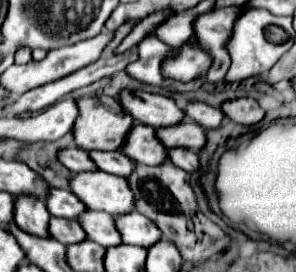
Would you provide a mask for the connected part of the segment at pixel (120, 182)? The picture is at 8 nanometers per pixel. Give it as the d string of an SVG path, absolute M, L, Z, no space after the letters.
M83 171L73 173L69 185L71 191L89 209L105 211L111 215L123 215L133 211L133 191L119 175L109 175L103 171Z

